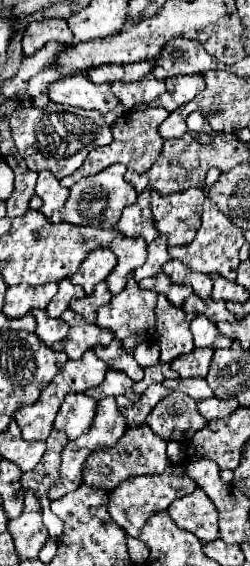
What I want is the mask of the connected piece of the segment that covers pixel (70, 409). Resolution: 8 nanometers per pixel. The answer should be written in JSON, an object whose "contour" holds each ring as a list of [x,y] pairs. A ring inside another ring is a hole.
{"contour":[[[83,392],[69,394],[59,408],[59,414],[55,418],[55,428],[67,432],[69,440],[79,438],[91,428],[95,418],[95,408],[97,408],[97,402],[91,396]]]}

